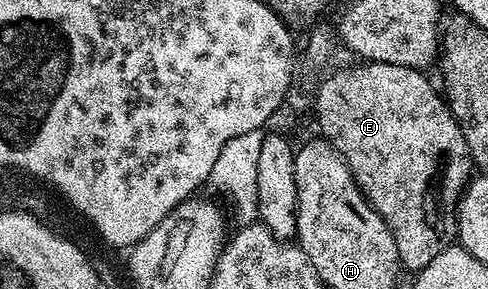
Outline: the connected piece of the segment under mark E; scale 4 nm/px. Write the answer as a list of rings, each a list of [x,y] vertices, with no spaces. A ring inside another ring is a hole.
[[[372,60],[358,64],[360,65],[346,65],[343,69],[336,70],[335,73],[330,71],[323,76],[318,94],[315,97],[312,113],[313,116],[318,116],[318,129],[322,132],[319,134],[329,141],[333,149],[342,156],[344,163],[348,163],[348,167],[358,184],[358,189],[370,200],[370,206],[382,216],[388,231],[392,231],[392,239],[396,239],[396,251],[401,268],[419,271],[428,267],[428,263],[432,263],[432,259],[436,259],[436,255],[440,255],[440,251],[444,251],[450,245],[455,244],[458,236],[458,211],[462,194],[472,177],[472,172],[470,173],[472,162],[468,143],[464,139],[464,131],[459,127],[454,114],[450,112],[449,104],[440,96],[439,90],[437,93],[430,86],[430,81],[425,77],[426,73],[423,70],[408,66],[393,66],[392,63]]]

